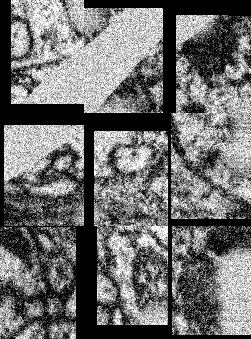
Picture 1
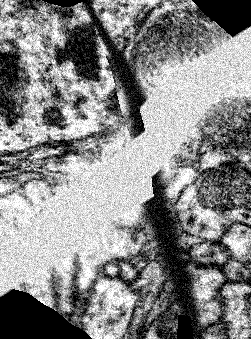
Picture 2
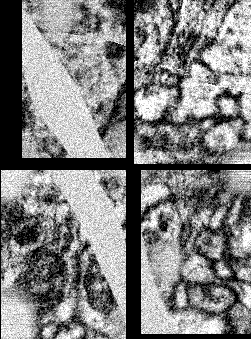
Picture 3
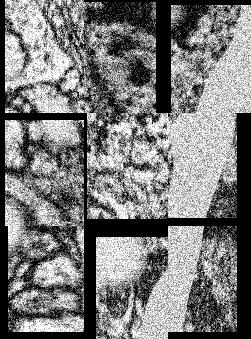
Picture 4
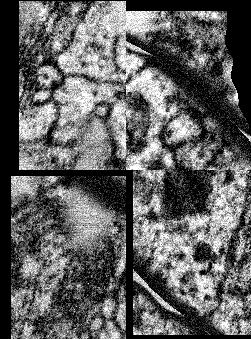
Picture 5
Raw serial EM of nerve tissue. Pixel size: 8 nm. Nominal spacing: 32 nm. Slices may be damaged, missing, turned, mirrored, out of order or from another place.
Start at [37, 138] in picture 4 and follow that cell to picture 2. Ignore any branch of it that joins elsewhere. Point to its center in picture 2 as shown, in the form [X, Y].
[127, 270]

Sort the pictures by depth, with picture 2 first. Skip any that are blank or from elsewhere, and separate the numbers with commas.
2, 5, 1, 3, 4

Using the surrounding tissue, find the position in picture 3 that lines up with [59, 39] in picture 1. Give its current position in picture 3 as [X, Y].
[229, 52]

